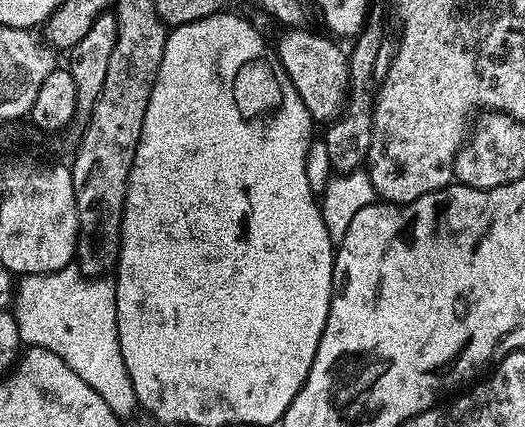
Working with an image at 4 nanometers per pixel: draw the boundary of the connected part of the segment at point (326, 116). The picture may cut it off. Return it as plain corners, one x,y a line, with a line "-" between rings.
291,28
276,41
278,58
284,71
288,71
288,79
292,79
304,107
308,107
311,118
315,122
329,123
341,117
346,99
350,96
350,63
346,59
330,61
330,57
338,57
342,53
338,46
341,44
333,36
325,32
309,33
302,28

